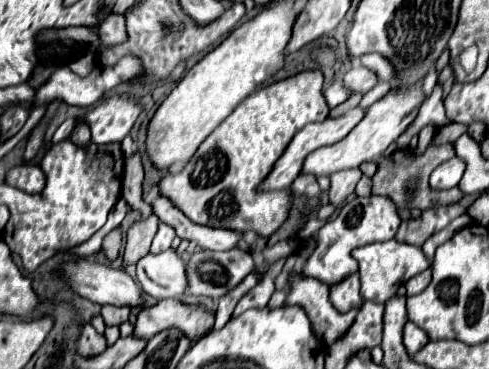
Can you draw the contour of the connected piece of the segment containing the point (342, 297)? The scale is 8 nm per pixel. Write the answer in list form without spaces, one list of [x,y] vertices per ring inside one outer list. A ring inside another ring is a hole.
[[[349,274],[341,282],[335,282],[331,286],[331,304],[339,312],[349,312],[351,308],[357,308],[361,304],[361,294],[359,294],[359,274]]]

